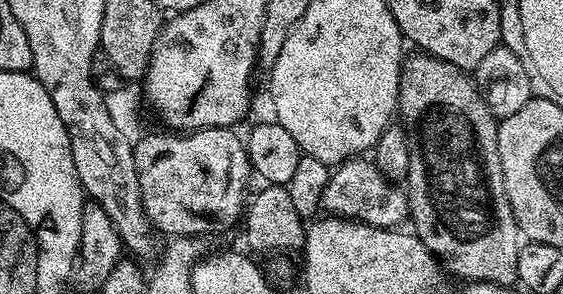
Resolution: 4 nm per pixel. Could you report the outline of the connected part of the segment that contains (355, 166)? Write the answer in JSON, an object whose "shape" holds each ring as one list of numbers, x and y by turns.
{"shape":[[367,158,345,160,330,173,325,186,322,211,345,220,359,220,374,228,398,229,408,219,407,194,402,187,393,186,374,163]]}

